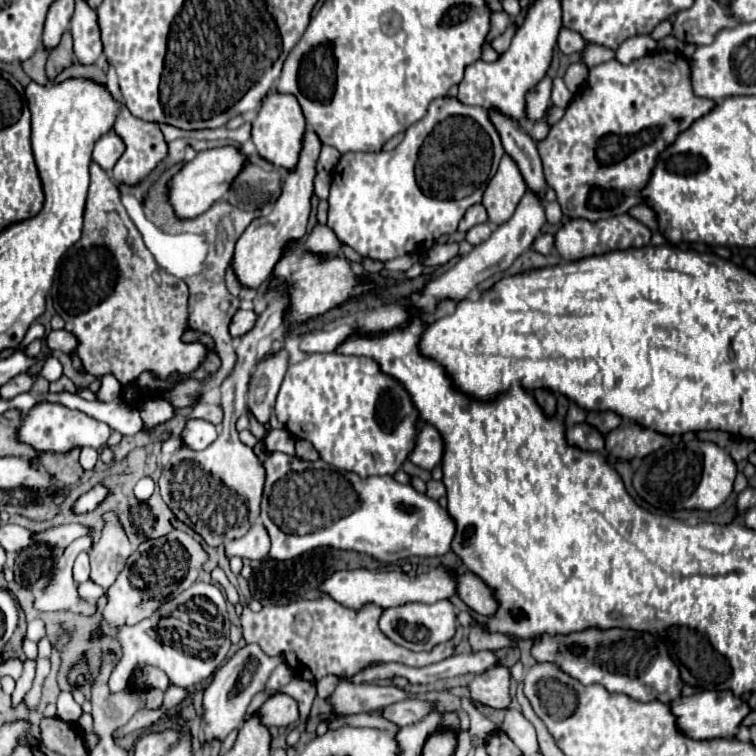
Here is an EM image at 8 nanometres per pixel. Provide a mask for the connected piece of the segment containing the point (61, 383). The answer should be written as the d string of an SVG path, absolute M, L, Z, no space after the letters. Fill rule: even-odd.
M60 376L56 382L50 382L50 392L76 392L76 386L66 378L66 376Z

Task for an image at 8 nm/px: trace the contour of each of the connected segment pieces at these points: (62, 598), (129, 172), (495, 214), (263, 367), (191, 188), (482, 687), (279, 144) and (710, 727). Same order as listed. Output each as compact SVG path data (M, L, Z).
M84 536L84 538L74 540L64 550L64 556L58 560L56 574L50 580L50 586L46 590L42 590L42 594L38 594L38 598L36 598L36 608L40 608L40 610L68 608L72 612L82 612L82 614L94 612L92 602L82 602L80 600L80 596L76 592L76 584L72 580L72 562L74 562L74 558L82 550L88 550L90 546L92 546L92 538Z
M122 108L122 112L118 114L116 124L114 124L114 132L116 132L116 136L122 138L126 148L124 148L122 156L118 158L114 170L112 170L112 178L116 180L116 184L138 186L168 156L168 144L164 140L164 134L160 132L160 128L154 122L144 122L144 120L132 116L126 108Z
M502 156L498 172L490 180L484 192L484 208L488 210L488 218L494 224L506 222L512 214L522 196L526 194L526 182L520 174L518 164L510 156Z
M280 350L278 354L272 354L266 360L258 362L250 376L246 404L248 404L250 412L264 424L268 424L268 418L274 410L274 400L276 400L278 388L284 380L288 362L290 362L288 352Z
M234 146L198 152L198 156L194 160L190 160L182 168L182 172L178 176L174 176L174 180L170 182L170 202L176 210L176 214L182 218L194 218L194 216L206 212L214 202L224 198L224 194L230 190L230 180L234 180L234 176L238 176L238 172L242 172L242 168L248 160L250 158Z
M496 664L488 668L484 674L476 676L468 688L474 700L494 708L506 708L510 704L508 686L510 686L510 668L504 664Z
M270 90L270 96L262 100L262 106L252 122L252 142L264 160L282 166L286 170L294 170L302 148L304 130L306 130L306 120L302 116L302 108L298 100L294 100L294 96L286 96Z
M698 692L696 696L684 696L670 704L674 716L678 718L680 728L694 740L720 740L728 736L736 736L742 720L750 714L750 706L734 696L732 692Z

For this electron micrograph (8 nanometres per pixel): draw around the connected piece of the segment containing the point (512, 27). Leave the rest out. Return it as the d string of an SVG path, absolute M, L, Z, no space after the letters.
M510 22L508 24L508 28L506 28L506 32L502 34L502 36L498 36L498 38L494 38L492 42L490 42L490 46L498 52L498 54L502 54L502 52L506 52L506 48L510 46L510 40L512 40L512 36L514 36L514 32L516 32L516 24L514 22Z

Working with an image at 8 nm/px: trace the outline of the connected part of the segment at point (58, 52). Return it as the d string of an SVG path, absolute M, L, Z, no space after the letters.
M64 32L58 48L52 48L52 50L48 52L48 60L46 60L46 74L48 74L48 78L52 80L62 68L70 66L72 60L74 60L72 36L70 36L70 32Z

